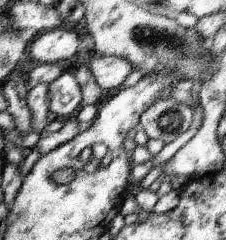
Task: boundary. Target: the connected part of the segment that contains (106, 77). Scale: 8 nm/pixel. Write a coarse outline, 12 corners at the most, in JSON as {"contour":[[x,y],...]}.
{"contour":[[94,56],[86,68],[100,90],[120,88],[134,74],[130,62]]}

